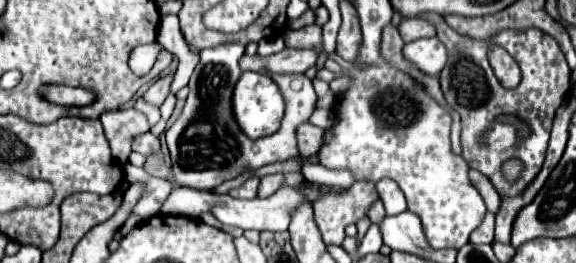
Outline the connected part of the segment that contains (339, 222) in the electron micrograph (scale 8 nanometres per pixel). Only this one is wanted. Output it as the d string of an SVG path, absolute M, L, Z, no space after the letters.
M356 181L344 195L338 195L338 197L330 195L330 197L324 197L324 199L316 201L314 203L314 219L316 219L316 225L322 233L322 241L326 245L342 245L346 225L356 223L358 219L364 219L368 215L370 205L376 199L378 199L378 193L376 193L376 183L374 181Z

